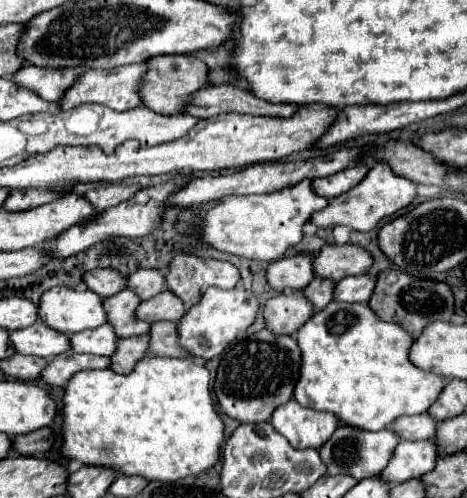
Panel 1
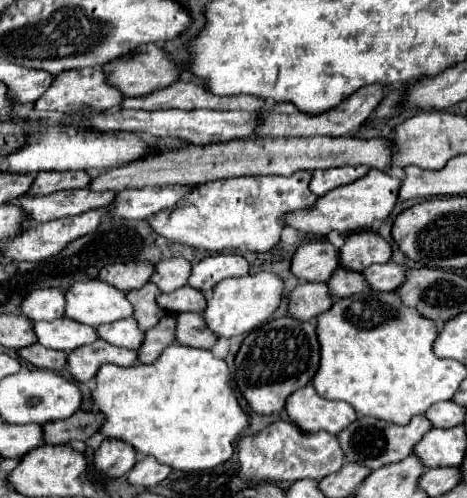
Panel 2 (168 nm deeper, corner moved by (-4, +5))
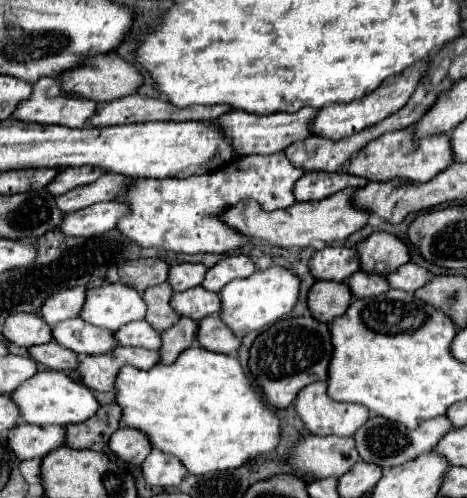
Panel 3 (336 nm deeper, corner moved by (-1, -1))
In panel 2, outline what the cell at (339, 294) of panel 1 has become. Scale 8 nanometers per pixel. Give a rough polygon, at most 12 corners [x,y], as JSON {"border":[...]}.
{"border":[[403,264],[369,266],[373,290],[391,292],[405,282]]}

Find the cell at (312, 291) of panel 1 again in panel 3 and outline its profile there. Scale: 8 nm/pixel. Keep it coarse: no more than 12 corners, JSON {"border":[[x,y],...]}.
{"border":[[354,272],[346,280],[354,298],[380,296],[388,290],[384,276]]}

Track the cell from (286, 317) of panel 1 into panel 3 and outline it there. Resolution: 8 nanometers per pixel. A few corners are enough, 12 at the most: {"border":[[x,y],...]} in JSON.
{"border":[[314,282],[306,304],[312,318],[332,322],[352,302],[344,282]]}

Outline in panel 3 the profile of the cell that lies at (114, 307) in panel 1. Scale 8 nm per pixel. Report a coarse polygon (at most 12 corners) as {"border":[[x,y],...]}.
{"border":[[168,282],[144,290],[146,320],[158,332],[180,314],[170,308]]}

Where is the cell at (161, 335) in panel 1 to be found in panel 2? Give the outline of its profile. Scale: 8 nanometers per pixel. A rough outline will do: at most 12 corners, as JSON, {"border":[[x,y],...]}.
{"border":[[201,314],[177,316],[177,342],[211,348],[217,334]]}

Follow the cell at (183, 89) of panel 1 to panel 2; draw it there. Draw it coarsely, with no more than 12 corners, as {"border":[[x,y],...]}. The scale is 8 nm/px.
{"border":[[155,44],[103,66],[109,86],[143,96],[179,76]]}

